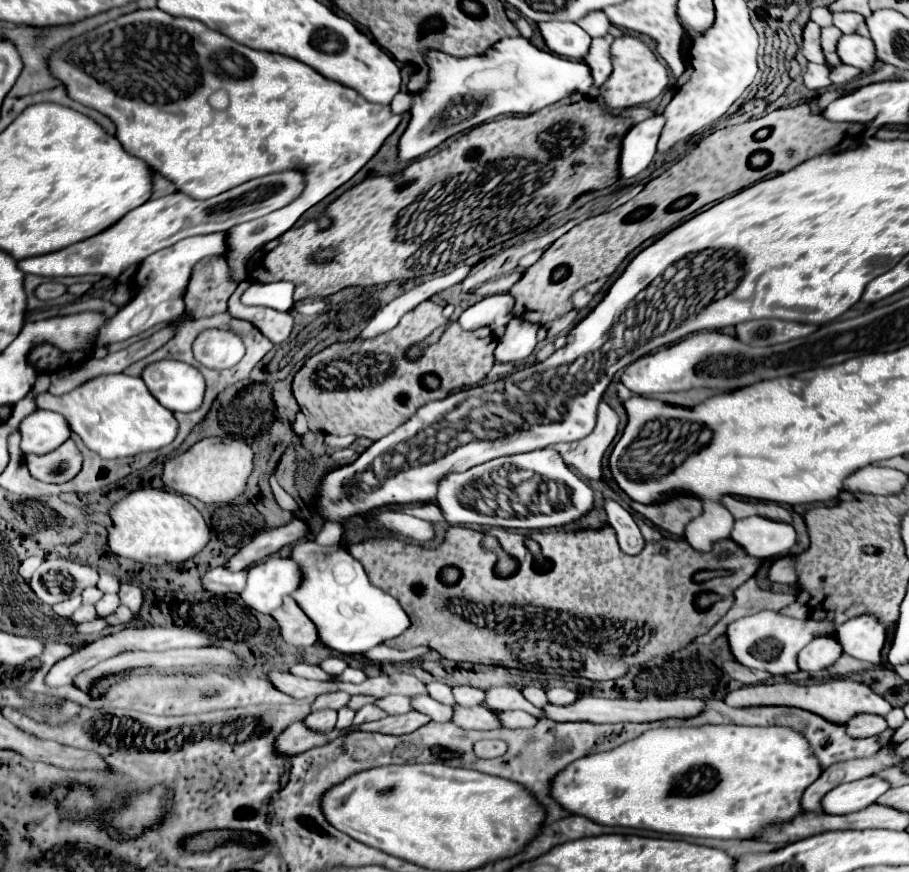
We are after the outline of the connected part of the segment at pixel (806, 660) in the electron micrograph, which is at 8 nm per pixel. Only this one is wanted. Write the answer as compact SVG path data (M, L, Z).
M832 636L812 640L798 656L798 668L808 672L818 672L832 666L842 656L840 644Z

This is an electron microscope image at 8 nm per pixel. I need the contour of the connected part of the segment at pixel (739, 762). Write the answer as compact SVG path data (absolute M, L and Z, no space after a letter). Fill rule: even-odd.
M698 726L698 728L656 728L648 730L642 736L634 738L632 742L626 742L614 750L592 754L580 760L574 760L568 764L568 768L554 776L552 780L552 798L570 814L584 816L596 824L610 824L610 826L628 826L628 828L644 828L654 832L666 832L666 834L680 834L680 836L700 836L700 838L738 838L738 840L750 840L756 832L764 828L764 824L778 824L788 822L794 816L802 812L800 808L800 796L802 792L820 776L820 764L814 758L808 740L800 736L798 732L790 728L778 728L778 726Z

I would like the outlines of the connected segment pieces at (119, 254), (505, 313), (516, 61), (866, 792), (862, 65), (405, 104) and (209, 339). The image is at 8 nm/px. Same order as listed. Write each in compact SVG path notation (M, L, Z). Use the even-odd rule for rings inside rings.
M284 170L278 174L268 174L262 178L254 178L244 182L220 196L208 200L194 200L186 194L170 194L158 200L148 200L136 210L130 210L124 218L120 218L114 226L104 230L104 234L96 234L90 240L80 240L60 252L48 252L44 256L32 256L18 262L18 268L26 274L58 278L58 276L82 276L82 274L104 274L110 278L118 278L120 272L136 262L142 262L146 256L176 244L182 238L196 234L212 234L226 232L234 224L248 222L270 214L292 200L296 200L304 190L304 176L298 170Z
M494 294L464 310L458 318L458 324L464 330L476 330L482 326L506 326L508 320L512 318L512 308L514 300L510 294Z
M522 36L504 38L486 54L472 58L428 52L426 64L430 66L430 82L424 92L412 94L412 120L398 144L402 162L414 160L442 144L446 138L492 118L534 114L574 92L588 94L592 86L592 76L584 62L572 62L552 52L538 50Z
M876 776L860 778L840 784L822 796L822 808L826 814L850 814L876 802L888 790L888 782Z
M858 34L840 36L840 40L838 40L838 56L840 56L840 60L844 64L860 68L862 72L868 72L876 62L874 42L870 38L858 36Z
M398 92L390 103L391 111L395 114L402 114L409 111L411 108L412 100L409 93Z
M204 330L194 340L194 358L212 370L236 366L244 356L244 342L228 330Z

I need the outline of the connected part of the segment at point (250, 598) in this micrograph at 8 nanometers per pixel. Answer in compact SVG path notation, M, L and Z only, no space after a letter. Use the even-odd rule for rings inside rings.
M270 556L268 560L248 568L248 582L242 600L262 612L270 614L282 604L282 598L292 594L302 580L302 572L292 558Z

